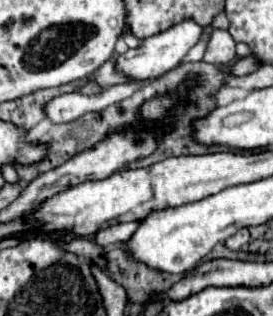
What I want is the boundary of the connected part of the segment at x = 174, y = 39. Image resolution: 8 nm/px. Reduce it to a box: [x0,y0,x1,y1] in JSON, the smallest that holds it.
[119,19,205,81]

